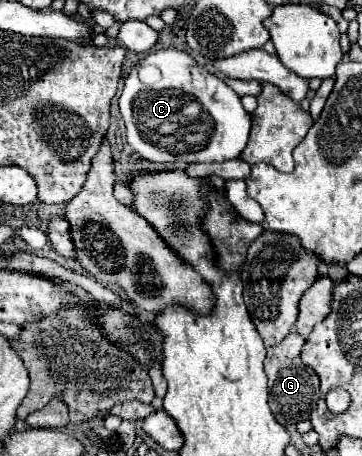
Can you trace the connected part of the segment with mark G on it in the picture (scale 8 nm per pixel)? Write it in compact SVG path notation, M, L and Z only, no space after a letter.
M291 332L277 348L267 350L265 358L265 372L269 378L269 406L283 426L295 426L301 420L309 420L313 408L317 406L317 400L321 398L319 392L319 378L313 368L303 364L299 352L305 344L305 338L297 332Z

